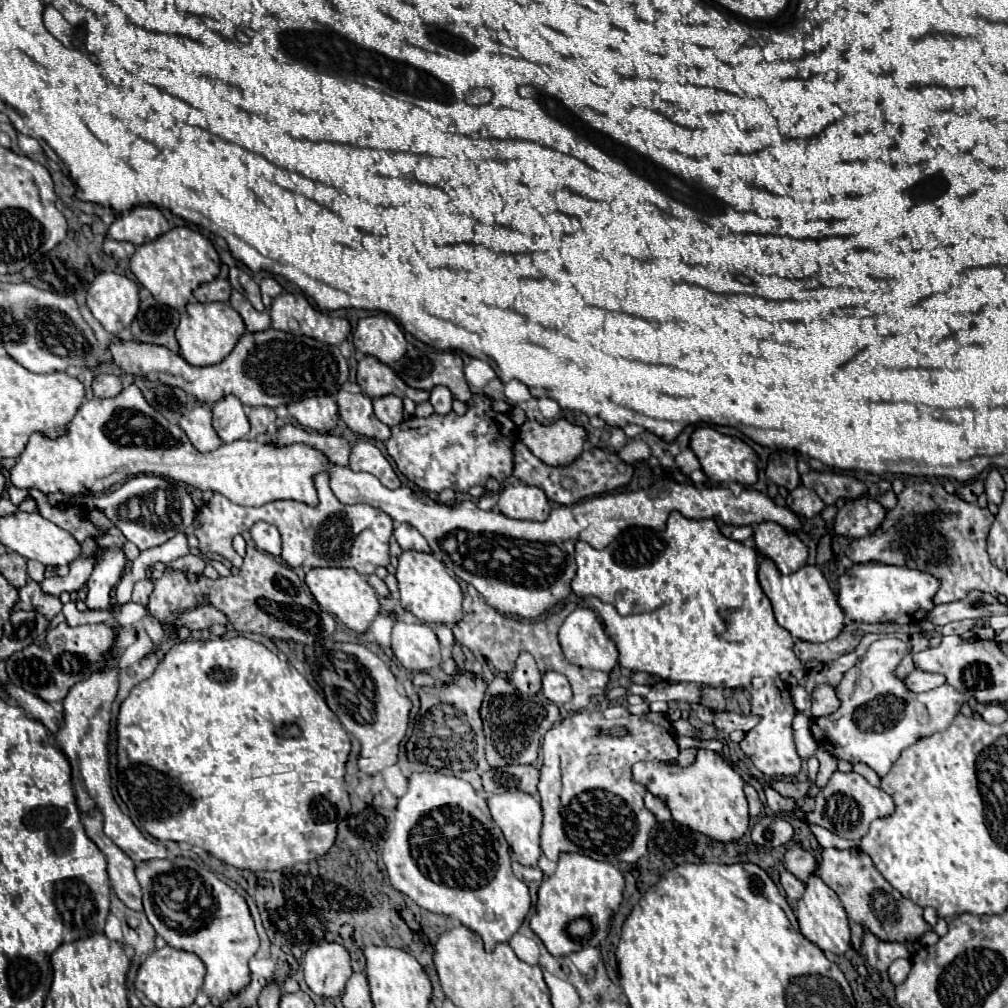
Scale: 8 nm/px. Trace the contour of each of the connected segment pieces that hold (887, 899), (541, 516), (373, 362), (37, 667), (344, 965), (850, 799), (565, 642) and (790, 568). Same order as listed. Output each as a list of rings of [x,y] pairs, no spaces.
[[[824,849],[816,877],[820,877],[838,895],[844,911],[848,913],[852,947],[856,951],[862,947],[864,931],[870,931],[880,941],[906,943],[920,939],[930,929],[930,925],[922,919],[922,909],[912,901],[906,901],[896,889],[892,889],[876,871],[872,859],[860,849]]]
[[[526,483],[506,485],[498,497],[498,509],[510,519],[546,521],[550,515],[550,503],[544,491]]]
[[[364,357],[358,363],[358,375],[356,381],[364,395],[370,399],[378,399],[384,395],[396,395],[400,399],[410,397],[414,403],[428,401],[428,391],[412,391],[388,365],[380,363],[376,357]]]
[[[66,623],[56,625],[48,631],[46,641],[42,645],[30,645],[14,655],[10,655],[6,663],[6,671],[10,681],[16,687],[22,687],[24,691],[44,699],[46,703],[62,701],[70,687],[78,681],[88,679],[92,673],[106,667],[104,653],[114,647],[116,641],[116,657],[120,657],[128,645],[136,641],[136,629],[124,629],[116,625],[116,631],[108,623],[96,623],[96,625],[82,625],[82,627],[70,627]]]
[[[322,943],[312,947],[312,951],[306,951],[304,957],[304,979],[306,985],[312,989],[312,993],[322,995],[322,997],[338,997],[344,993],[346,981],[352,975],[352,967],[350,967],[350,955],[348,951],[338,945],[338,943]]]
[[[836,771],[832,775],[832,779],[828,781],[828,785],[824,789],[820,789],[820,793],[816,795],[816,807],[812,813],[802,813],[800,809],[794,811],[794,815],[798,819],[806,819],[810,823],[822,825],[826,829],[830,829],[832,833],[844,837],[844,839],[862,839],[868,833],[868,827],[874,819],[878,817],[888,817],[894,811],[894,803],[892,797],[888,793],[884,793],[882,789],[870,785],[862,775],[858,773],[840,773]]]
[[[580,607],[566,617],[560,627],[560,645],[564,657],[578,667],[612,671],[618,663],[616,643],[604,633],[598,615],[588,607]]]
[[[760,523],[754,531],[754,547],[762,557],[770,557],[782,575],[798,571],[808,557],[804,541],[792,533],[786,533],[778,523]]]

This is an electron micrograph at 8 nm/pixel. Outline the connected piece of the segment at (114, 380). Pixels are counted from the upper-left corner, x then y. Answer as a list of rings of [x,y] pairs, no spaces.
[[[98,375],[94,377],[94,383],[92,383],[92,391],[96,397],[112,397],[112,395],[118,395],[122,391],[122,379],[116,377],[116,375]]]

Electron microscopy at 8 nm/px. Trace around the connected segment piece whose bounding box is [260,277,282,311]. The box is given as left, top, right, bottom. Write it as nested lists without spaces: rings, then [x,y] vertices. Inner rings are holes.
[[[266,277],[266,279],[262,279],[262,283],[260,283],[260,291],[262,291],[264,307],[266,307],[266,311],[268,311],[268,309],[270,309],[272,299],[282,291],[282,287],[280,287],[272,277]]]

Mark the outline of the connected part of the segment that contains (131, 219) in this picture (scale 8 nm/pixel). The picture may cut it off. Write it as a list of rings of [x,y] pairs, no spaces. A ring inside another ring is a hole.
[[[134,207],[116,217],[108,235],[116,241],[130,241],[134,245],[152,243],[170,229],[166,217],[156,207]]]

